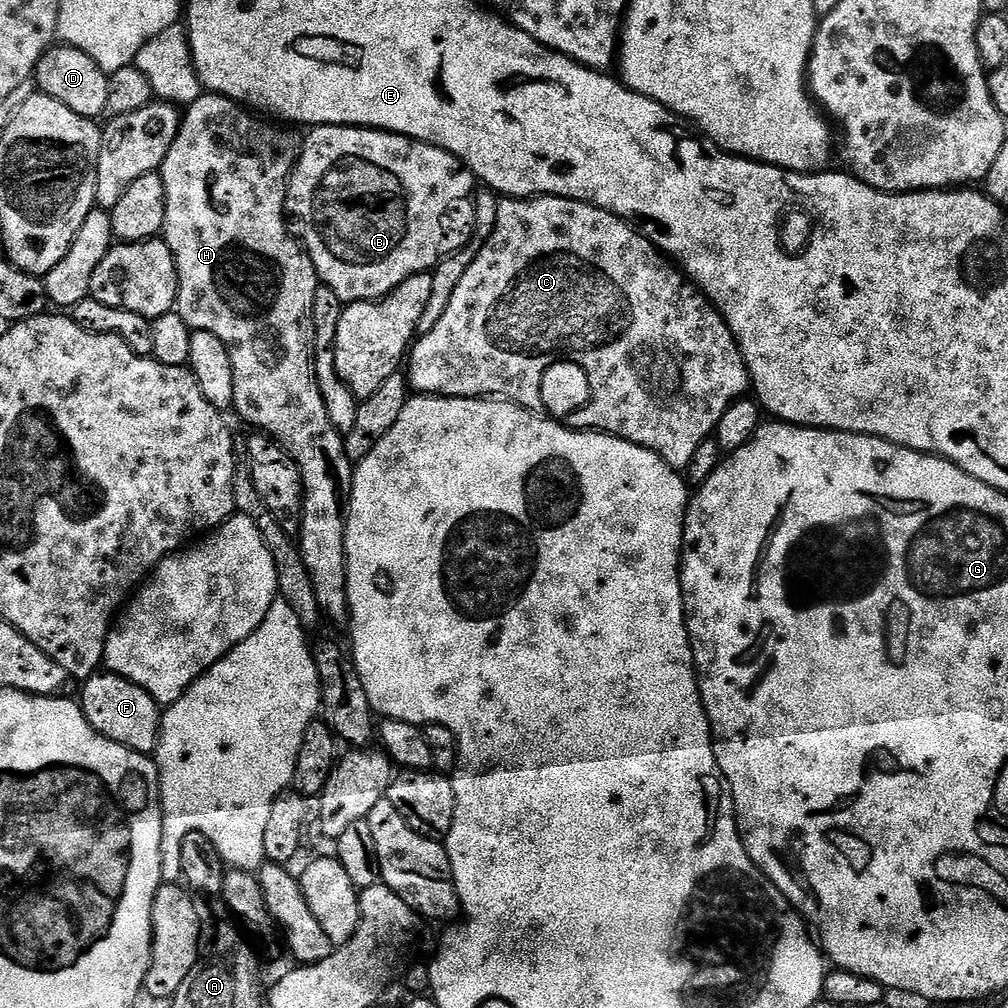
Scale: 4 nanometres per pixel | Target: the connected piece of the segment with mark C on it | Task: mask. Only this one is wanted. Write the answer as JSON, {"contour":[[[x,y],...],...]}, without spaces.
{"contour":[[[561,196],[504,198],[500,200],[498,218],[490,238],[482,246],[478,258],[470,262],[470,270],[462,274],[462,282],[458,282],[454,294],[450,294],[450,306],[446,306],[442,318],[438,318],[438,326],[423,333],[413,343],[406,360],[406,375],[409,385],[420,394],[503,398],[519,404],[527,412],[540,414],[545,411],[544,379],[551,372],[553,386],[564,393],[553,398],[547,412],[549,417],[562,422],[565,428],[606,432],[626,442],[634,442],[646,450],[657,452],[671,468],[677,470],[688,469],[698,446],[702,446],[702,442],[715,433],[722,414],[726,414],[728,407],[741,399],[750,388],[748,367],[730,326],[720,315],[720,309],[686,279],[683,271],[669,257],[627,220],[619,220],[614,214],[596,208],[586,200],[567,200]]]}

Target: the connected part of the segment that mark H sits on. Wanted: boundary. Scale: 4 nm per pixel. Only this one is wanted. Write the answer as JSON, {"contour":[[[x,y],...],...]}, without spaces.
{"contour":[[[208,92],[204,94],[197,101],[192,104],[187,105],[186,111],[183,113],[181,122],[180,122],[180,134],[176,137],[176,140],[170,146],[170,150],[166,154],[166,158],[162,162],[160,167],[160,177],[162,182],[166,186],[166,222],[164,223],[164,231],[162,233],[162,239],[165,244],[170,246],[170,250],[174,254],[176,259],[176,269],[178,270],[178,282],[180,283],[180,289],[176,295],[176,307],[175,311],[179,312],[183,320],[191,326],[192,329],[198,332],[209,332],[214,334],[214,338],[222,338],[222,342],[226,347],[228,347],[228,353],[230,354],[230,362],[234,366],[234,412],[235,415],[240,415],[242,419],[245,420],[248,424],[253,424],[253,429],[259,430],[261,433],[267,434],[272,437],[276,443],[283,446],[290,455],[296,459],[296,465],[300,468],[300,473],[304,479],[304,520],[300,523],[300,534],[298,537],[298,547],[302,558],[306,562],[306,570],[310,574],[310,582],[314,582],[314,594],[318,597],[318,602],[320,603],[320,611],[325,617],[328,616],[333,620],[334,623],[340,624],[340,626],[347,625],[348,623],[348,563],[346,562],[346,513],[348,511],[348,496],[352,493],[352,473],[354,471],[353,461],[346,458],[346,450],[344,449],[344,437],[340,435],[339,432],[335,432],[332,429],[332,423],[330,418],[326,414],[326,406],[322,402],[322,394],[318,390],[316,385],[316,369],[314,367],[314,333],[312,330],[312,303],[314,302],[314,294],[316,293],[318,287],[318,277],[314,266],[312,265],[312,259],[308,257],[308,253],[304,251],[301,241],[297,239],[295,235],[292,236],[288,233],[288,228],[290,229],[289,221],[286,219],[286,209],[288,207],[288,180],[292,177],[292,169],[295,168],[296,162],[298,159],[298,140],[295,140],[290,133],[287,132],[284,127],[279,123],[273,122],[271,119],[268,120],[259,120],[257,113],[255,111],[249,110],[245,105],[231,100],[229,96],[220,96],[217,92]]]}

